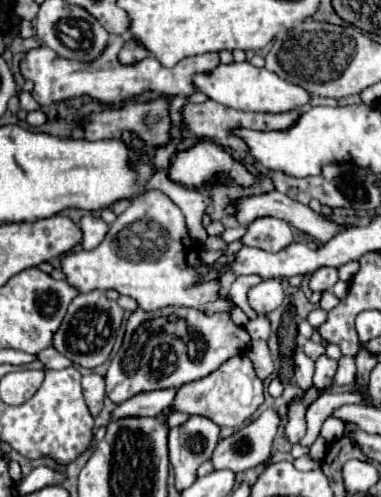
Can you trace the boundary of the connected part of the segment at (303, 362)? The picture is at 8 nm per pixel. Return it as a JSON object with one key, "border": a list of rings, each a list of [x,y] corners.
{"border":[[[296,347],[296,351],[294,351],[294,379],[296,379],[298,387],[306,391],[306,387],[310,387],[310,383],[312,383],[312,375],[314,375],[314,361],[310,357],[306,357],[306,353],[300,347]]]}

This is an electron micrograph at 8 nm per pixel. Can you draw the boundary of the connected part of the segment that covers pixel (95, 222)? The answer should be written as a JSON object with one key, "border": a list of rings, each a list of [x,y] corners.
{"border":[[[84,215],[78,223],[82,231],[82,247],[84,249],[94,249],[108,233],[108,225],[96,217],[96,215]]]}

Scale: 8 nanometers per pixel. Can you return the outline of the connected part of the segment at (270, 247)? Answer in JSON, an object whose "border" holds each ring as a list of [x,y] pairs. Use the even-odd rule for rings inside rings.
{"border":[[[260,217],[254,219],[248,227],[244,237],[240,239],[246,247],[256,247],[268,253],[278,253],[292,243],[290,225],[276,217]]]}

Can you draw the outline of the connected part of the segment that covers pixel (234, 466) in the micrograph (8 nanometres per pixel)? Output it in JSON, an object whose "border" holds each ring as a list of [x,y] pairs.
{"border":[[[266,409],[256,421],[236,431],[234,435],[220,439],[210,461],[216,471],[228,469],[242,473],[262,465],[270,457],[272,439],[280,425],[280,417],[274,409]]]}

